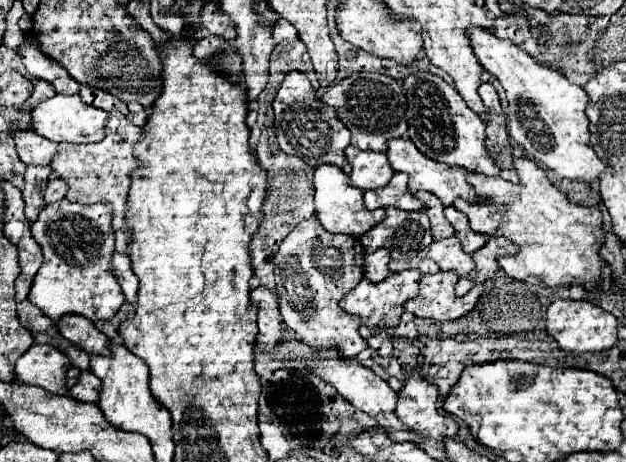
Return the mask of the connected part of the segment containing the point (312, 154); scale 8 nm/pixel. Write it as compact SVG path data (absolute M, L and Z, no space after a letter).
M289 72L285 76L285 80L273 100L273 112L275 112L279 148L285 154L299 156L309 166L333 164L333 166L339 166L345 174L351 172L351 166L345 158L345 148L351 142L351 132L337 118L337 112L333 108L327 108L327 104L323 104L315 96L313 86L303 72Z

